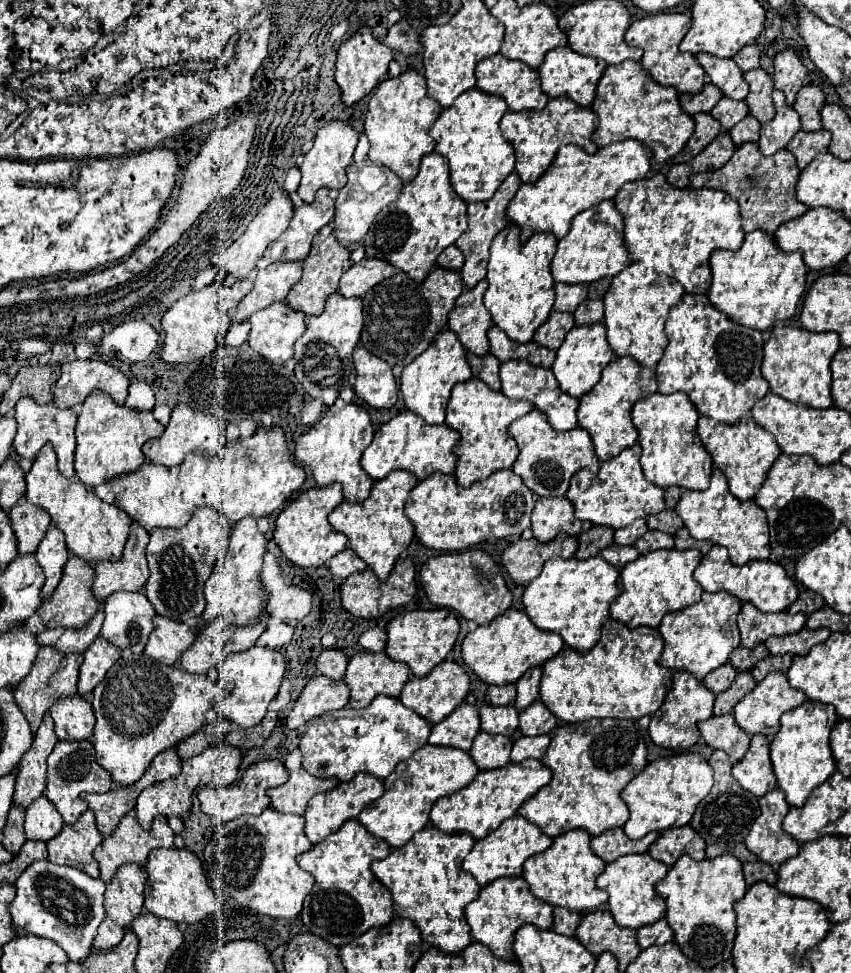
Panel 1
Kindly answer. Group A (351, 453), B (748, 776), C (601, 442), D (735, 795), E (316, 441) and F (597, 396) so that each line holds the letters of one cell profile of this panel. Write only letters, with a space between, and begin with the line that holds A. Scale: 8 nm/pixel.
A E
B
C F
D

